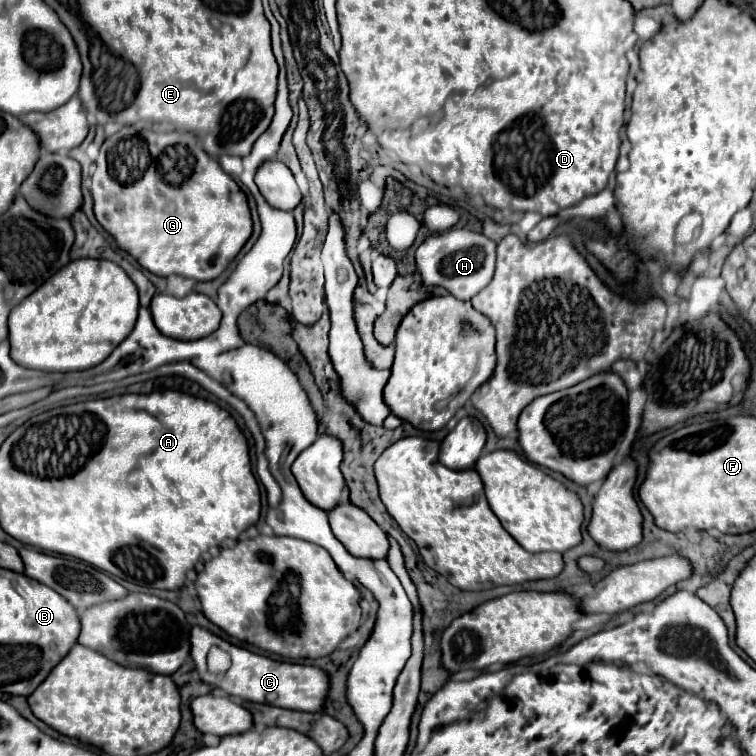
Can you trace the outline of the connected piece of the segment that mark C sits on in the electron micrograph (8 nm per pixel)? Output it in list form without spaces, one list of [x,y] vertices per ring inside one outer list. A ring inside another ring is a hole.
[[[194,627],[190,633],[190,655],[194,659],[196,671],[200,679],[212,687],[220,687],[228,695],[240,697],[252,703],[266,703],[282,709],[296,709],[296,711],[320,711],[320,703],[324,703],[324,691],[328,691],[328,675],[312,665],[300,663],[286,663],[274,661],[270,657],[256,655],[248,649],[230,645],[228,641],[212,635],[202,627]],[[212,645],[228,645],[228,653],[232,657],[232,667],[226,675],[208,675],[206,671],[206,655]]]

